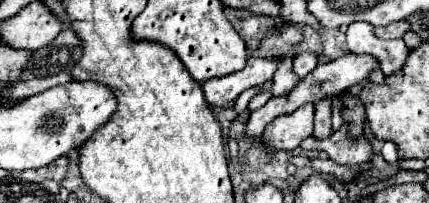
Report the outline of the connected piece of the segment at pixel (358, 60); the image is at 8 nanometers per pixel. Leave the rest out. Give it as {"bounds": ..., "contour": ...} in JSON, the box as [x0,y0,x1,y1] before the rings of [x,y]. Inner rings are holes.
{"bounds":[247,53,379,137],"contour":[[[349,53],[349,55],[341,57],[341,59],[319,63],[305,79],[301,79],[297,83],[297,87],[293,87],[293,91],[289,91],[287,95],[281,95],[281,97],[271,97],[261,109],[253,111],[249,121],[247,121],[247,135],[259,137],[265,131],[265,125],[271,123],[275,117],[293,113],[297,107],[301,107],[305,103],[317,103],[317,101],[321,101],[325,97],[337,97],[341,91],[347,91],[349,87],[353,87],[357,83],[365,83],[369,73],[373,69],[377,69],[377,67],[379,67],[379,63],[377,63],[377,59],[373,59],[373,55],[353,55],[353,53]]]}

